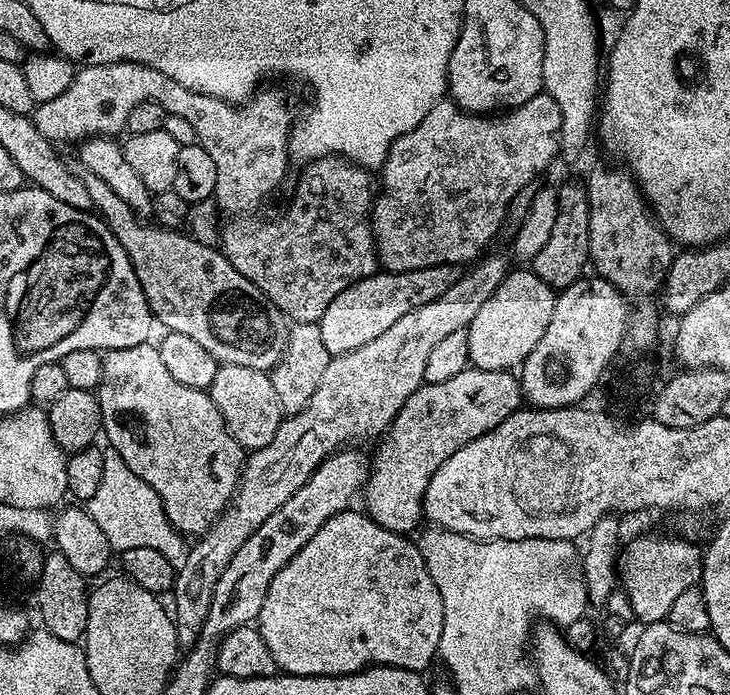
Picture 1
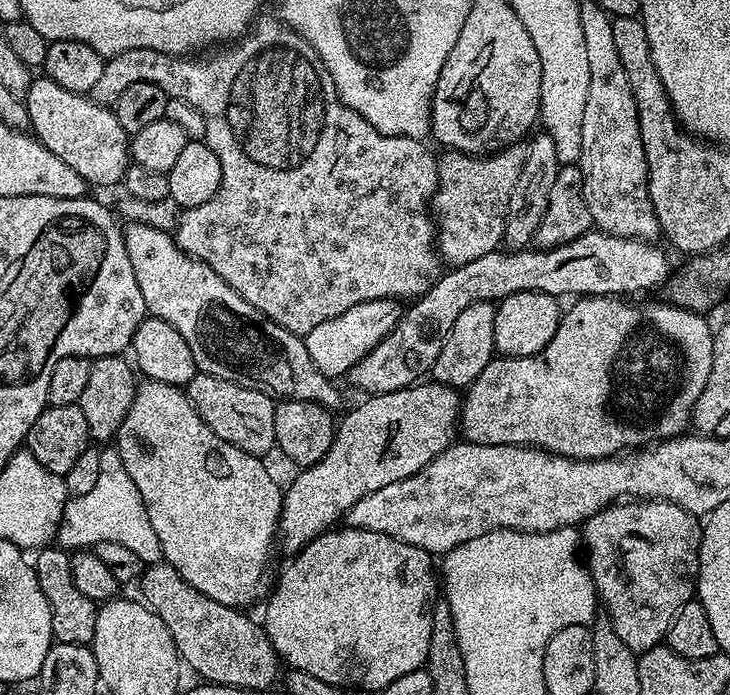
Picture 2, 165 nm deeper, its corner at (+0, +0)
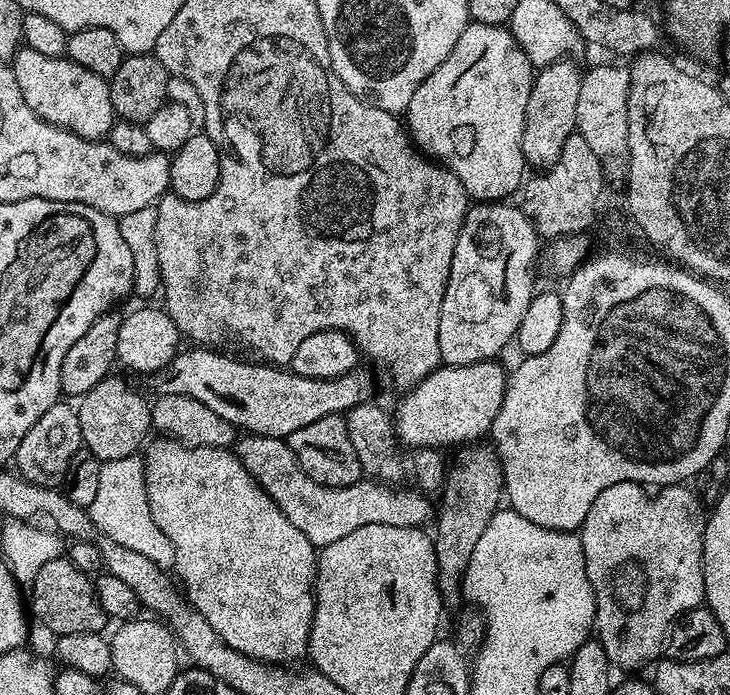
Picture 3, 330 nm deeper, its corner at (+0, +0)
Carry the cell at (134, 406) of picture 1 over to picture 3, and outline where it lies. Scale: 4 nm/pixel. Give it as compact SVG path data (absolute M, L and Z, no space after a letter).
M167 438L154 440L147 445L142 456L146 474L146 498L150 502L150 514L158 530L162 530L162 534L170 538L170 546L174 546L174 572L182 585L182 591L188 603L198 610L198 614L202 614L202 618L206 618L206 622L210 622L210 630L214 630L214 634L218 634L218 638L222 638L226 646L238 650L238 654L246 654L264 664L281 666L295 665L297 663L295 660L303 661L308 655L308 639L316 609L314 585L318 559L317 548L310 542L310 538L306 538L306 534L302 534L302 530L298 530L298 526L290 522L290 518L286 518L286 514L282 514L282 510L278 510L275 502L264 493L260 483L249 474L246 466L242 466L235 451L226 448L192 448L189 444Z

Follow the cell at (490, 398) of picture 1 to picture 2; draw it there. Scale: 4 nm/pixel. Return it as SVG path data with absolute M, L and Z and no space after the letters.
M586 296L575 301L572 309L565 311L560 318L554 338L538 356L500 356L493 358L478 374L474 383L468 385L462 396L460 406L459 431L465 441L473 444L522 444L534 448L543 448L557 456L570 456L574 460L600 460L603 456L618 456L629 450L639 450L658 440L670 440L689 431L692 424L692 411L698 402L698 394L710 378L710 368L714 366L714 328L708 325L708 316L691 312L688 308L679 308L652 300L649 304L631 304L631 299L618 296Z

